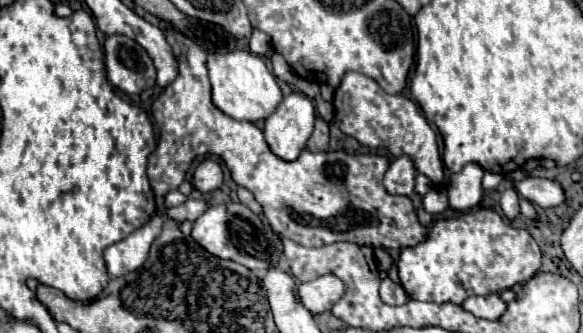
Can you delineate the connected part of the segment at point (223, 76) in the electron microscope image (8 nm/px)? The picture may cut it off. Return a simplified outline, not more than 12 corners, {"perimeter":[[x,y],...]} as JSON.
{"perimeter":[[208,55],[214,105],[268,119],[282,89],[262,57]]}

